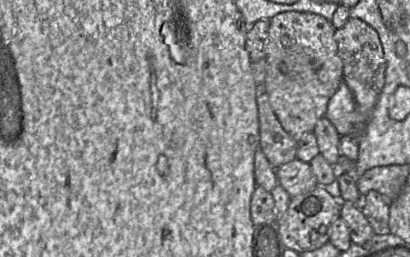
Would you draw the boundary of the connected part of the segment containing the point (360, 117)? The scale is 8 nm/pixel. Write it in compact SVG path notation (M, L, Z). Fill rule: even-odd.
M350 17L343 27L336 30L334 36L338 45L338 54L343 63L343 82L351 90L356 104L351 115L352 132L341 136L339 153L341 157L356 161L359 156L360 135L370 120L384 86L386 60L378 33L360 19Z

